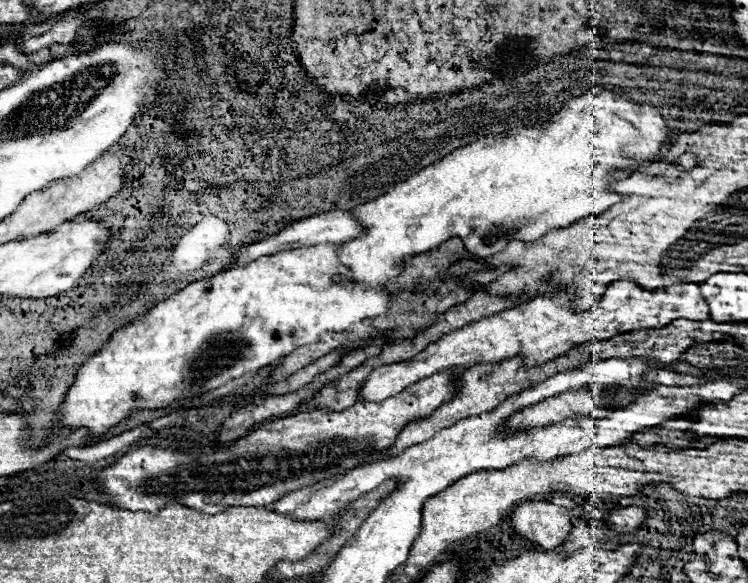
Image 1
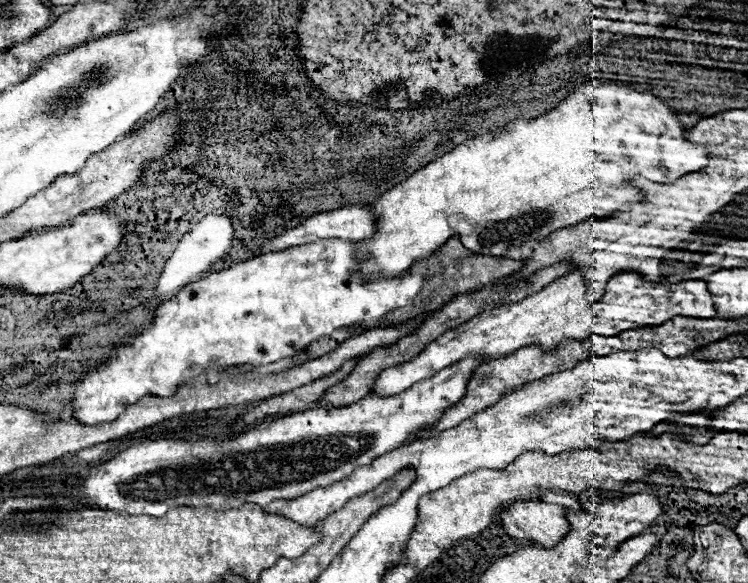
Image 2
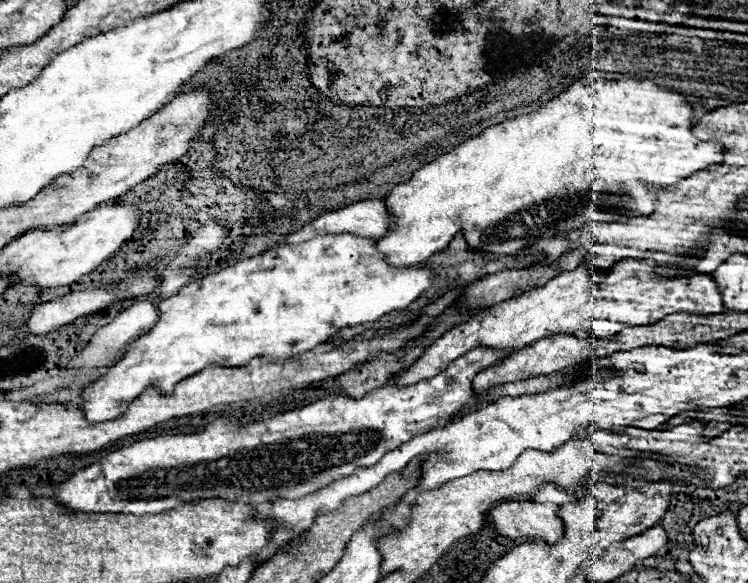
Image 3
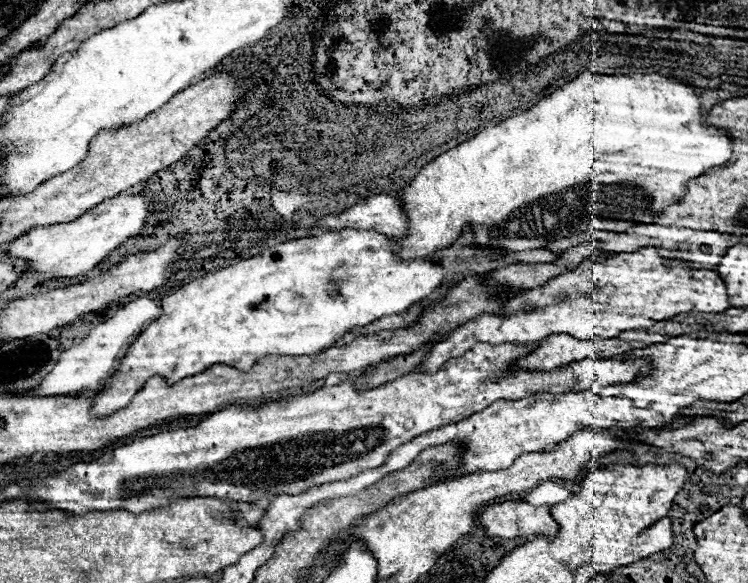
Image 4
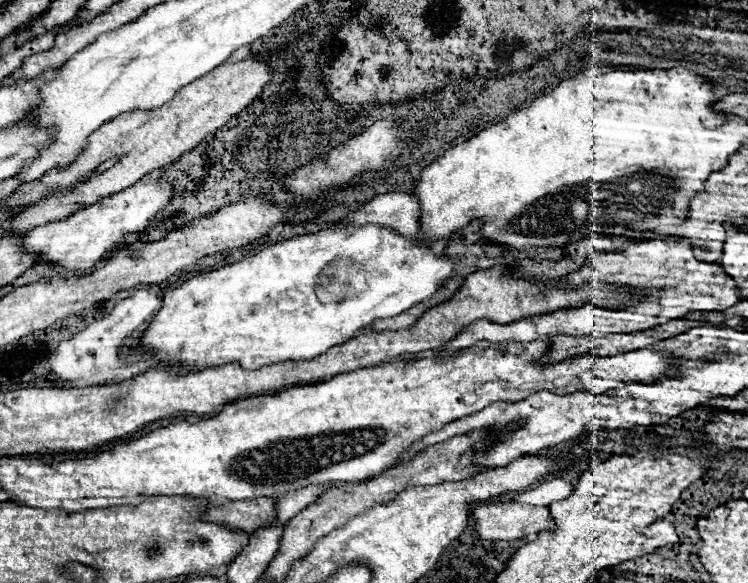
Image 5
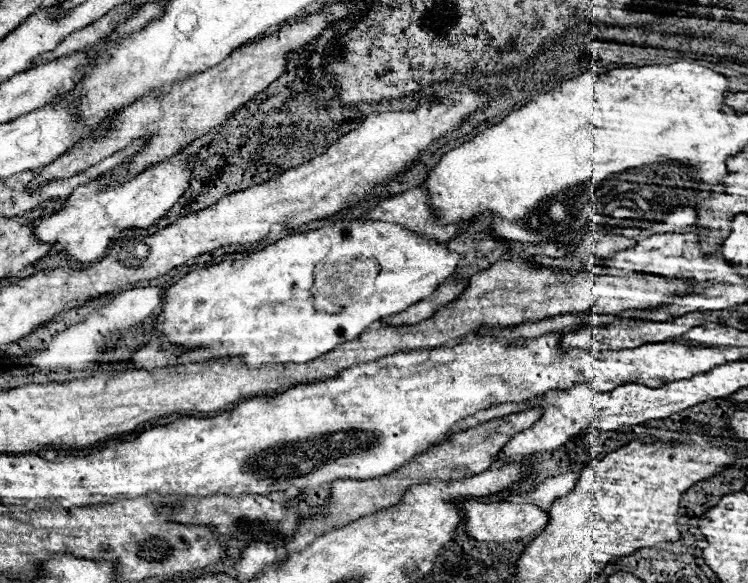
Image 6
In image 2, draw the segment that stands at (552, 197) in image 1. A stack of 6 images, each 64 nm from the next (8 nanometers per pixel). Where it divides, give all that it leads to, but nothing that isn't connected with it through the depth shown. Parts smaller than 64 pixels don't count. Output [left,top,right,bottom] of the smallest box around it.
[356,80,710,280]

